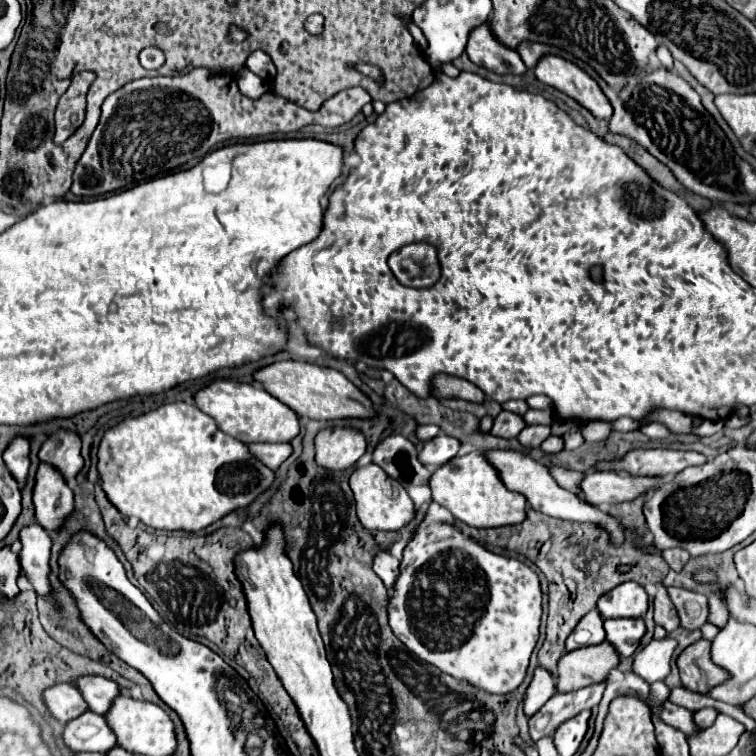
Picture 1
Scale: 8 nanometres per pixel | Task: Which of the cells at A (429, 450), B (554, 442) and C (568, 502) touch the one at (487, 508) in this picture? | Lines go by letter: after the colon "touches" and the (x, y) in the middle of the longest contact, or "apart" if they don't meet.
A: touches (446, 462)
B: apart
C: touches (503, 481)

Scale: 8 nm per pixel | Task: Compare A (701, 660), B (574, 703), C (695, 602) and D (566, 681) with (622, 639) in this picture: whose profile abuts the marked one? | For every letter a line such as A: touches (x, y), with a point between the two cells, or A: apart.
A: apart
B: apart
C: apart
D: touches (614, 647)

